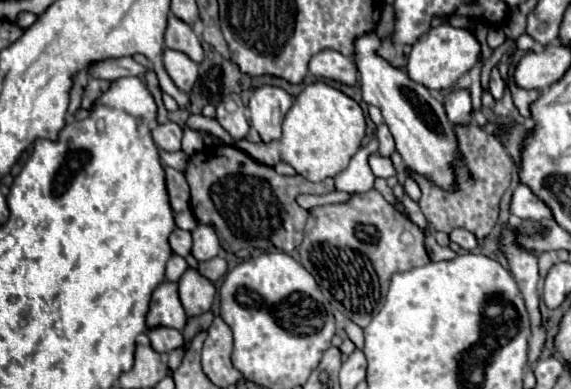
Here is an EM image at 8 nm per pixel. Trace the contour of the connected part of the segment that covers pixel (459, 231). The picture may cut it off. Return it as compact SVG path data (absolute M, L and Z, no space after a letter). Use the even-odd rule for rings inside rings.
M455 228L451 234L449 234L449 238L451 238L451 242L455 242L455 244L459 244L463 250L475 250L477 248L477 238L469 232L469 230L465 230L465 228Z

